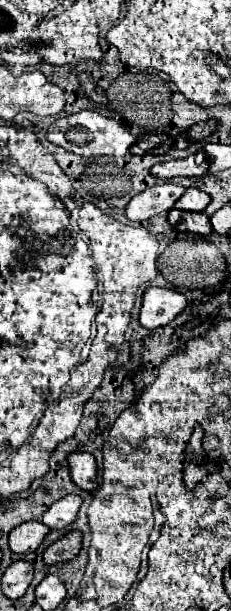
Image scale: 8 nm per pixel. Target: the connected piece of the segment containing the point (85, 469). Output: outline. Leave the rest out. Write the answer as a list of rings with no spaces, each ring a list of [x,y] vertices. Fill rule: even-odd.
[[[73,452],[69,454],[69,466],[71,466],[71,478],[81,490],[97,488],[97,462],[93,454]]]

